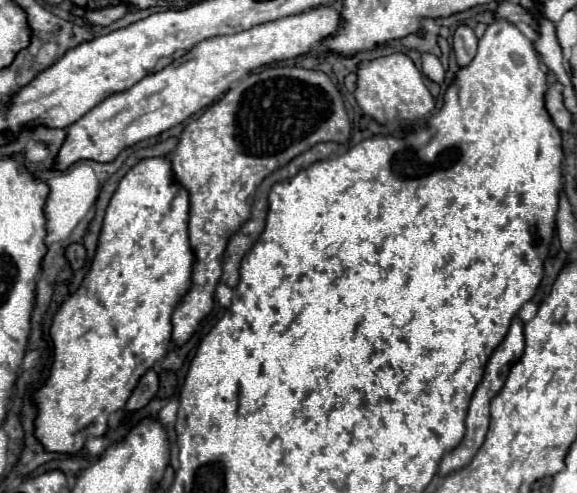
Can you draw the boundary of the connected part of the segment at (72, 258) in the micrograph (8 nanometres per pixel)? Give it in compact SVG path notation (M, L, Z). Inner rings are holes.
M79 243L69 245L69 249L67 249L67 259L69 259L69 263L71 263L73 269L81 269L81 267L85 265L85 261L87 261L87 251L85 251L85 247L79 245Z

